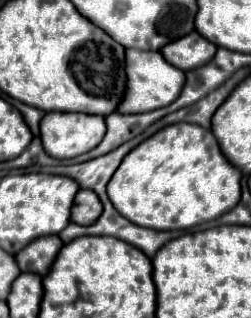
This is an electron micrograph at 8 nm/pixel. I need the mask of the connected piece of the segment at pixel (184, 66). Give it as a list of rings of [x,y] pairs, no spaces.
[[[191,32],[179,40],[173,40],[171,44],[165,44],[159,52],[169,64],[187,72],[191,68],[199,68],[199,64],[207,64],[207,60],[215,56],[215,48],[215,44],[211,44],[197,32]]]

